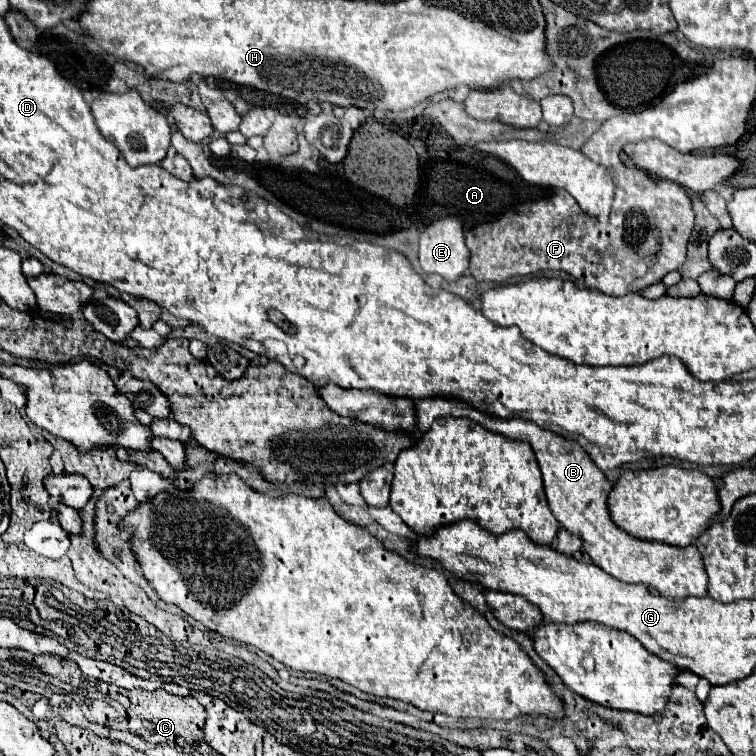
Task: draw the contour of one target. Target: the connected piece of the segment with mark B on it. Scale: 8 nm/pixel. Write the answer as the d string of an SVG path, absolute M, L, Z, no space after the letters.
M425 398L425 400L413 400L417 406L417 428L421 432L427 432L431 422L439 416L467 416L481 426L489 428L491 432L499 432L507 438L525 440L535 450L543 482L545 482L545 494L549 500L549 508L555 514L555 518L561 522L563 528L567 528L571 534L581 536L583 550L591 556L591 560L601 566L611 576L623 580L623 582L645 582L649 588L657 588L661 596L679 600L683 596L707 596L707 572L703 566L703 560L699 556L699 550L691 544L685 548L679 546L667 546L657 542L639 540L623 530L617 528L611 520L611 512L607 506L607 496L611 492L611 484L605 478L605 474L595 468L595 462L575 444L573 440L567 440L563 436L551 434L527 420L499 420L491 418L487 414L477 412L475 408L461 404L461 400L447 400L447 398Z

